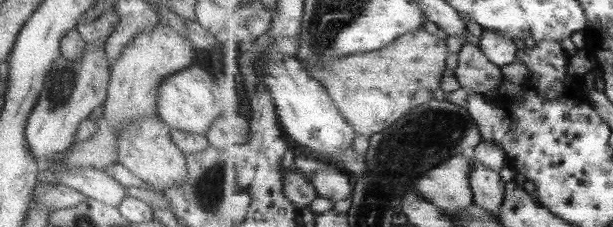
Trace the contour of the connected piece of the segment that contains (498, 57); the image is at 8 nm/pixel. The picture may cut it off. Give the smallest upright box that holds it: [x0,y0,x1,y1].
[480,30,520,66]

